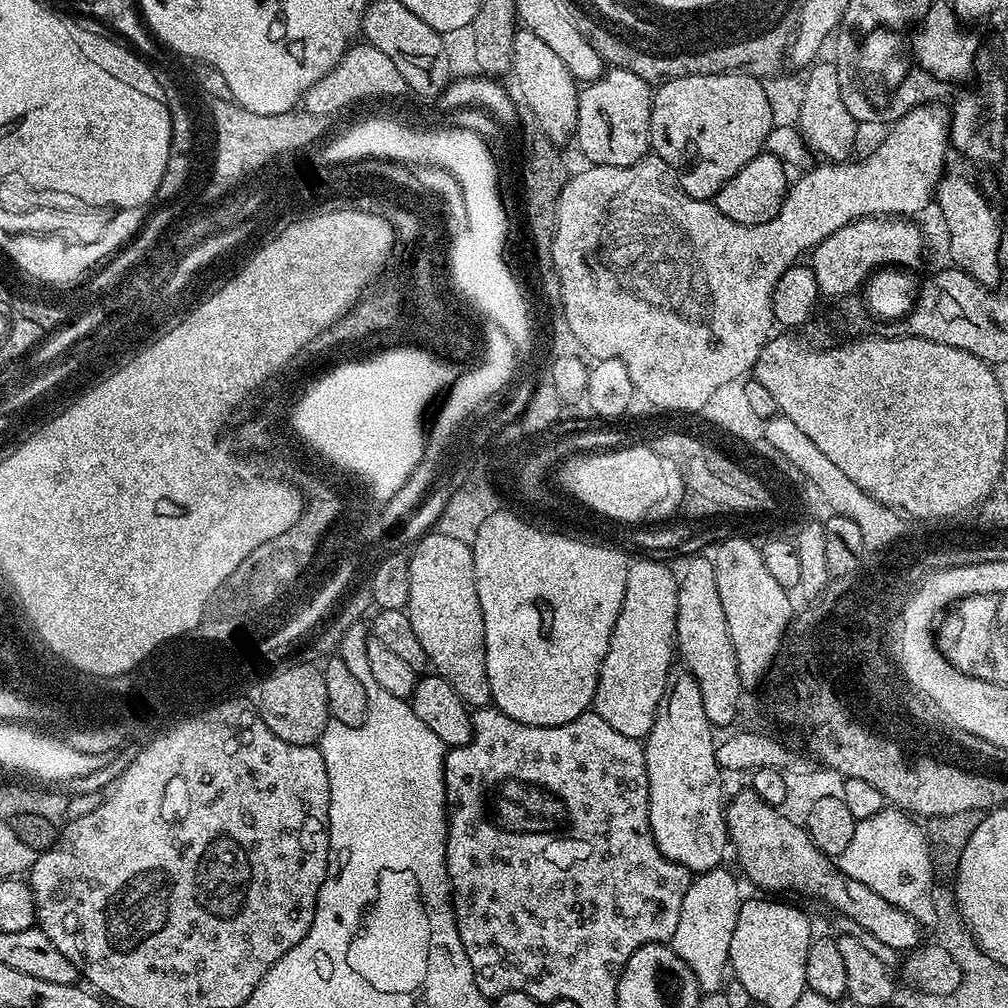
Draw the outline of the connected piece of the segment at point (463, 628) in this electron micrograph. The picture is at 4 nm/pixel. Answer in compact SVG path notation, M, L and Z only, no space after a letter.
M432 530L428 532L423 539L419 541L411 550L412 560L408 564L408 602L406 611L410 622L413 624L413 632L418 636L425 654L428 655L428 663L446 682L450 682L450 686L454 686L456 693L464 699L464 703L473 709L487 708L492 704L492 691L490 690L490 682L486 674L486 646L484 645L484 619L482 618L482 610L478 602L478 586L476 585L476 575L474 574L474 558L472 557L471 547L467 543L464 544L459 535L449 534L447 531Z

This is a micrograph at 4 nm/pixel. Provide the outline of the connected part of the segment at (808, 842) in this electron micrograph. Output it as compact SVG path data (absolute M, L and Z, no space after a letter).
M751 790L740 792L736 797L729 799L726 804L726 819L728 822L728 838L731 847L736 847L736 860L740 863L742 871L748 875L748 880L752 884L757 884L760 888L765 888L768 894L784 894L780 892L805 892L808 896L818 896L825 900L836 912L841 912L844 916L856 920L856 924L861 928L861 933L869 932L880 944L885 944L888 948L906 948L912 950L921 943L921 925L917 924L914 917L906 914L898 908L886 902L882 894L874 894L870 886L862 886L862 882L849 880L839 867L834 863L833 857L825 852L820 852L818 846L808 837L807 827L795 824L792 820L787 820L780 813L779 807L762 802L758 794Z

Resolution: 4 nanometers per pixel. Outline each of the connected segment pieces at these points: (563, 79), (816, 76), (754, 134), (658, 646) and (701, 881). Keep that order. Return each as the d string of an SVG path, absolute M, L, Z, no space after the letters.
M527 30L517 31L516 41L513 46L513 66L511 75L514 77L514 88L520 91L520 96L525 100L527 111L534 114L536 124L552 143L564 146L571 141L576 134L576 123L578 122L578 98L580 88L578 82L566 70L566 62L538 38L538 34Z
M835 61L821 62L815 63L808 70L808 78L804 80L798 130L810 150L812 148L827 161L842 162L851 157L849 154L854 148L860 126L842 101Z
M727 72L675 77L652 94L651 151L668 164L690 198L715 198L746 162L765 151L773 127L770 101L755 76Z
M635 560L628 566L626 574L626 594L622 598L622 610L618 614L618 622L614 622L614 630L610 634L610 646L606 650L606 658L602 662L602 670L596 687L594 710L618 734L626 734L626 738L643 741L650 726L654 726L654 718L658 706L668 691L668 672L674 667L674 645L676 642L676 611L678 610L677 577L664 564L656 560Z
M727 867L711 868L709 872L701 872L693 879L690 890L686 890L686 898L682 898L682 910L678 914L678 930L674 930L670 947L694 970L694 978L700 984L701 993L719 992L725 986L726 973L729 971L728 955L730 954L730 938L734 938L734 926L738 922L738 910L742 903L740 884L726 870Z

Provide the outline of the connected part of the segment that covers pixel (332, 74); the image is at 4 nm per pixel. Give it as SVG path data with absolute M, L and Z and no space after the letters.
M356 42L344 53L342 59L328 71L310 90L302 101L303 111L310 114L322 114L329 118L335 117L335 112L356 104L359 100L372 100L375 96L400 96L405 95L406 85L402 74L398 74L398 66L382 54L373 44Z

